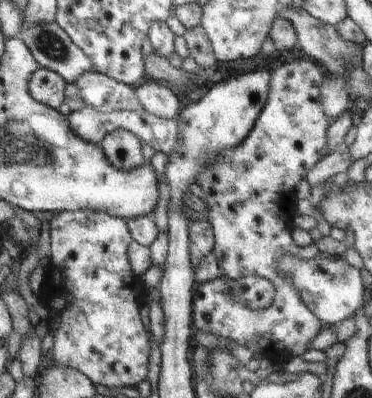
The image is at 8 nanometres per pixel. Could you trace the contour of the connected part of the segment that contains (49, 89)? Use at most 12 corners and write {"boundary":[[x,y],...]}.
{"boundary":[[40,67],[28,90],[37,102],[58,110],[67,85],[59,74]]}

